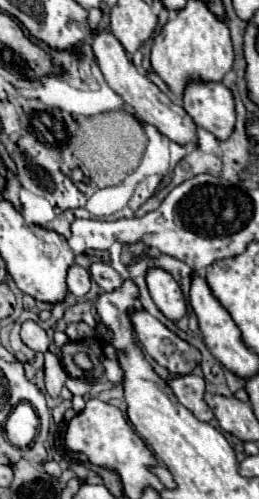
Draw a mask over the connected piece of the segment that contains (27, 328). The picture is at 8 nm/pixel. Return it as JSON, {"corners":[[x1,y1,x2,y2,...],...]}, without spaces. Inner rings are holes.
{"corners":[[26,320,26,322,22,324,22,342,24,342,28,348,36,350,36,352,46,352,48,346,50,346,50,340,48,340,44,328,40,328,40,326,38,326,36,322,32,322,32,320]]}

